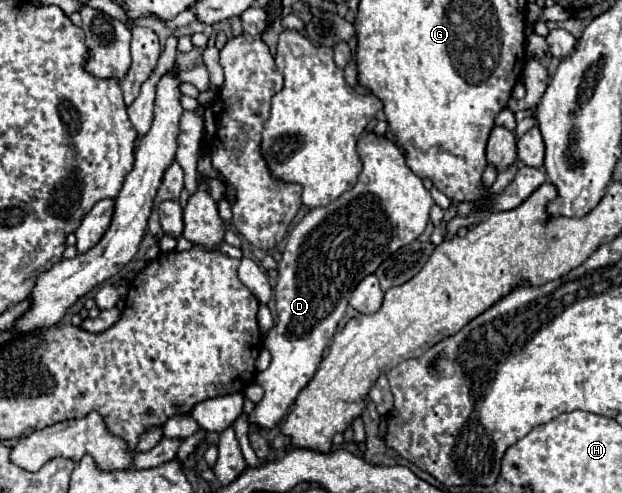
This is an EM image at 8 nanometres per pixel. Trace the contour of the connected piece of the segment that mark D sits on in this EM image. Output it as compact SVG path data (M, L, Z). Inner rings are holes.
M368 133L358 139L358 155L364 165L358 183L336 201L312 209L288 235L284 255L278 263L278 285L274 289L278 325L272 327L272 331L268 331L264 337L264 345L272 355L272 363L266 371L256 375L256 383L264 389L264 399L260 401L260 405L254 407L250 423L258 427L270 429L278 425L298 393L310 383L360 279L372 275L380 267L380 263L396 253L400 247L418 239L428 225L428 213L434 201L424 189L422 179L406 167L404 153L398 149L398 145L386 137Z

